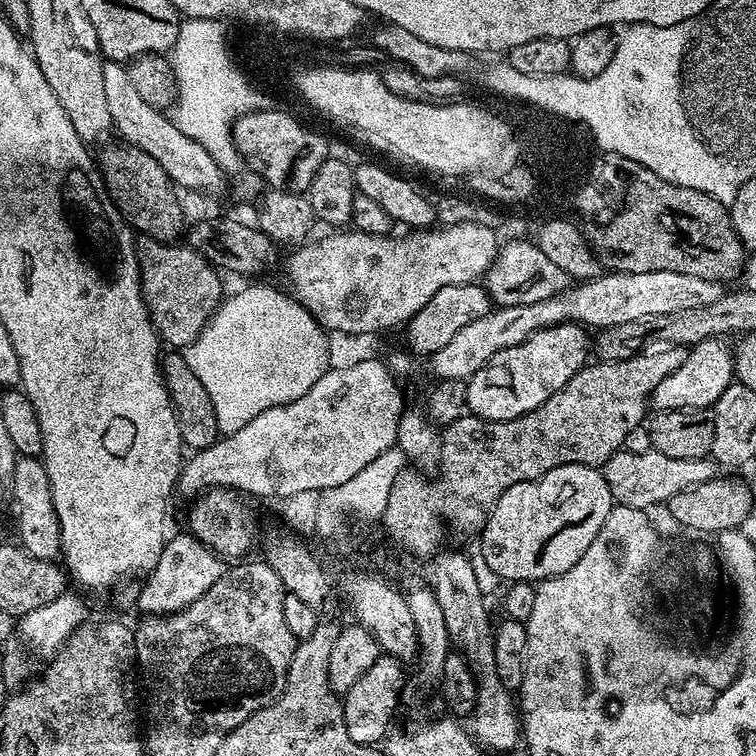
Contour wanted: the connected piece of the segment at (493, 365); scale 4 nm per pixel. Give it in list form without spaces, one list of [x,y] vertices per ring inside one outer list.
[[[559,324],[538,330],[526,342],[518,346],[510,346],[506,350],[498,350],[482,370],[478,370],[468,381],[466,390],[466,408],[471,415],[480,416],[483,420],[509,420],[518,418],[546,402],[550,394],[558,394],[578,370],[589,363],[590,336],[582,324]]]

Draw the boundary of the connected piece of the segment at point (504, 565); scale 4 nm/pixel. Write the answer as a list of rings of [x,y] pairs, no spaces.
[[[590,464],[558,466],[537,480],[510,486],[510,490],[498,498],[483,532],[479,533],[478,550],[501,581],[548,580],[551,576],[566,574],[566,570],[586,554],[612,507],[610,486],[606,486],[599,467]]]

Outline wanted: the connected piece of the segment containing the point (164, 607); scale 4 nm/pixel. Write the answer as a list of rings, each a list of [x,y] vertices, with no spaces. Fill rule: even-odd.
[[[183,534],[184,536],[169,535],[164,541],[164,549],[153,566],[147,573],[145,584],[139,585],[140,593],[136,599],[135,607],[141,608],[144,614],[167,614],[180,612],[194,602],[222,578],[226,570],[226,560],[217,556],[213,548],[208,548],[197,536]]]

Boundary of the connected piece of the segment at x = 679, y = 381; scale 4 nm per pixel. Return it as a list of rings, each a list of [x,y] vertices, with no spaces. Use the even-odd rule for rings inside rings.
[[[723,339],[703,340],[687,349],[682,366],[674,374],[666,374],[658,386],[654,386],[650,404],[655,411],[711,409],[722,398],[722,394],[734,382],[734,356]]]

